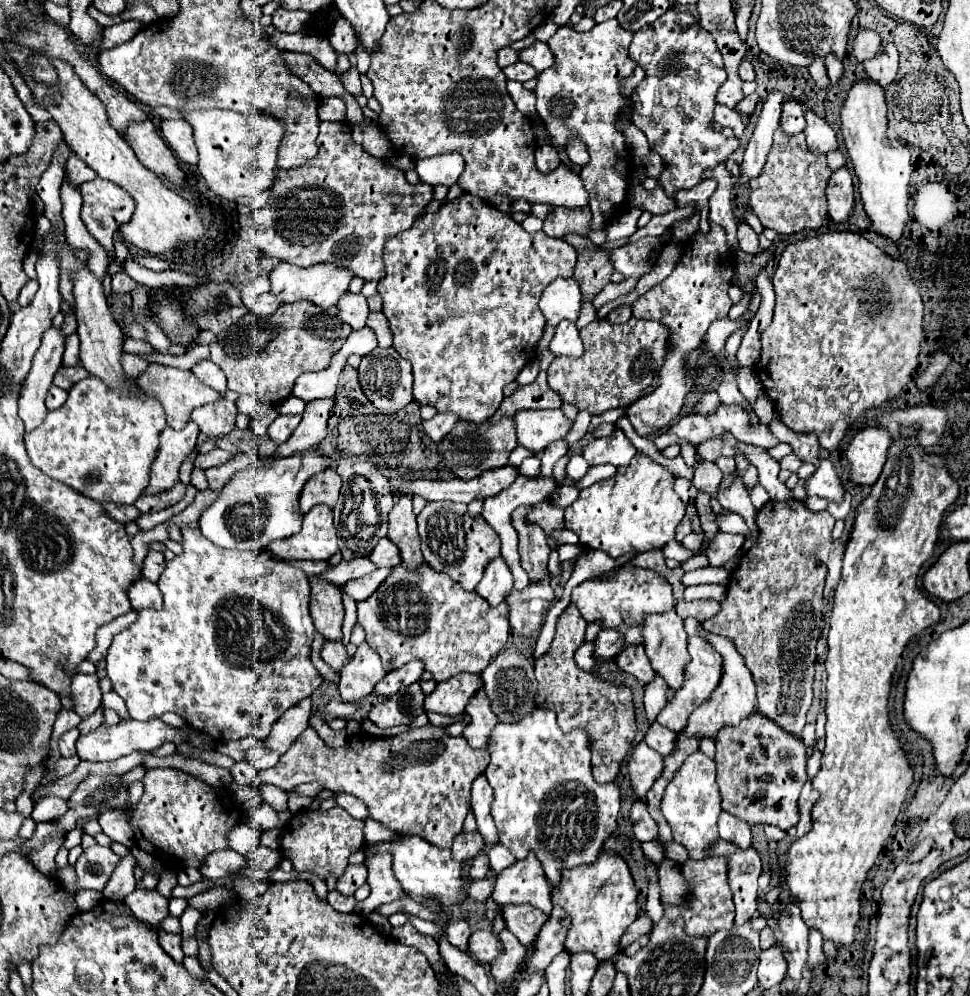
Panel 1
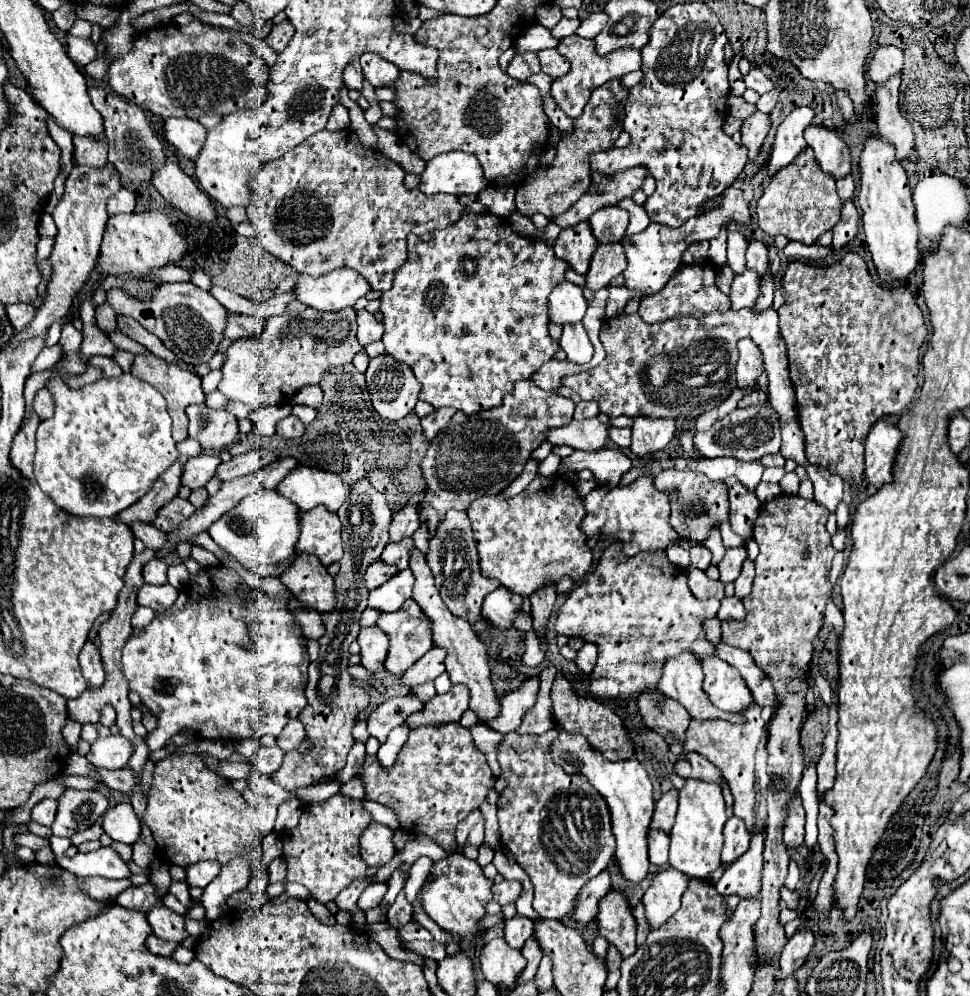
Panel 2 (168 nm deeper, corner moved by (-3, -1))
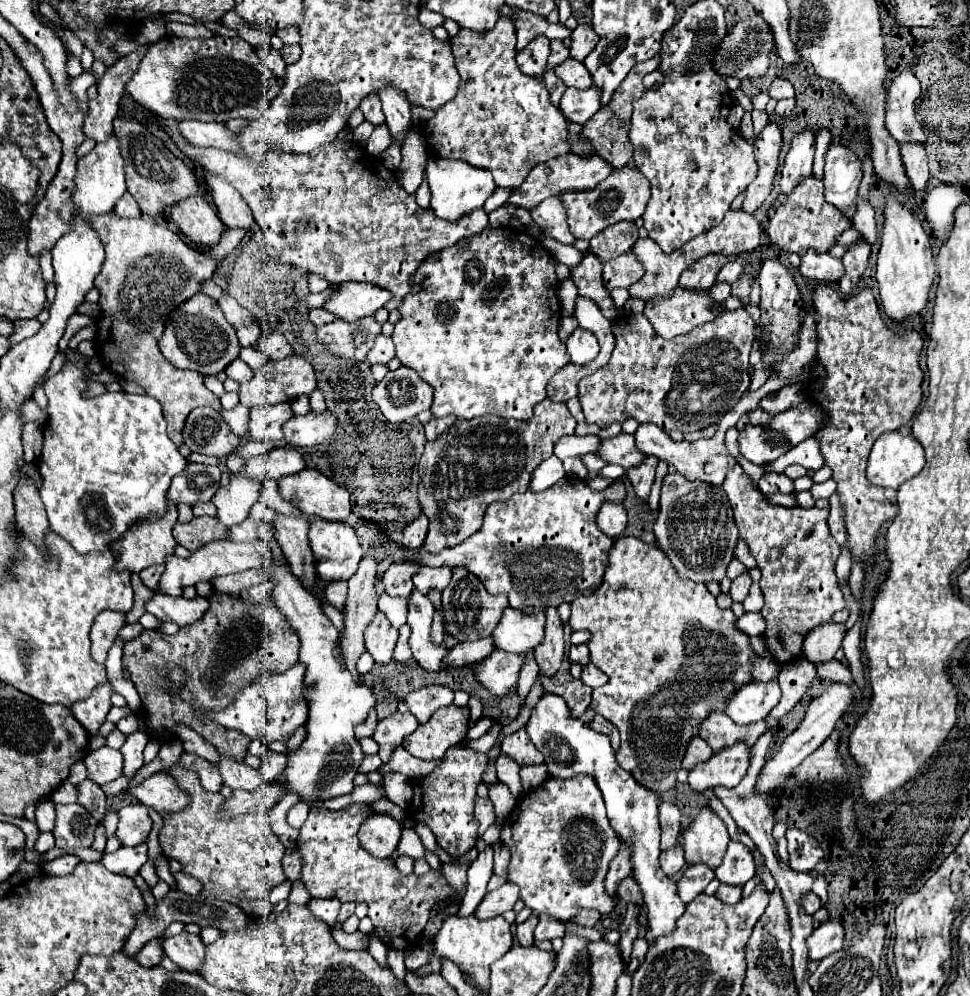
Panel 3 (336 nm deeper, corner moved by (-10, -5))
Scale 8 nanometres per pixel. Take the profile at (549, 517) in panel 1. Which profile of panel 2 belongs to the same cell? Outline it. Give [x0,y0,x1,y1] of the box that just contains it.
[467,477,591,595]

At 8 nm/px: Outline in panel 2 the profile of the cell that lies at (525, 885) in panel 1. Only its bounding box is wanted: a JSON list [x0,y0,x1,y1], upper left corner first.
[493,881,523,905]

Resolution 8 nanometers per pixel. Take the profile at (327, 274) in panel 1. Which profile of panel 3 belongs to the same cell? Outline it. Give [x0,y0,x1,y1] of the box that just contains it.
[324,281,392,321]

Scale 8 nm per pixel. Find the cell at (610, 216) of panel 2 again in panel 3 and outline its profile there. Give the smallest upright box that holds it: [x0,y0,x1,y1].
[590,221,638,261]

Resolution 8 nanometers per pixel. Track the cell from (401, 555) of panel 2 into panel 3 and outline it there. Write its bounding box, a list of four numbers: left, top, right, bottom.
[418,399,576,553]

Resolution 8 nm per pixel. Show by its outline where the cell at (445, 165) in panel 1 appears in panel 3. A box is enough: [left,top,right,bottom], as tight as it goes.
[426,159,496,221]

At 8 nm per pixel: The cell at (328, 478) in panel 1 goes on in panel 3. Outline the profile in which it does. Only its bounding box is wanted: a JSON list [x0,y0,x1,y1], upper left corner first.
[278,469,352,521]

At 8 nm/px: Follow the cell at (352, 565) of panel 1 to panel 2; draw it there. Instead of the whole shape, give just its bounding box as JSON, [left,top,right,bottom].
[363,561,397,589]

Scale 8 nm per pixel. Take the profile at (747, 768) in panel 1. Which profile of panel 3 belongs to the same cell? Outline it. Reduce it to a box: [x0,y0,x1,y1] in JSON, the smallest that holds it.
[786,829,826,873]

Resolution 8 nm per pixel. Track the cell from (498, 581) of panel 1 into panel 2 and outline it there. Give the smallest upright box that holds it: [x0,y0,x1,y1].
[481,585,521,629]

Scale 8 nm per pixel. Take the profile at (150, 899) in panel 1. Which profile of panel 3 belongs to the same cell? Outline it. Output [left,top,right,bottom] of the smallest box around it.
[162,933,204,973]

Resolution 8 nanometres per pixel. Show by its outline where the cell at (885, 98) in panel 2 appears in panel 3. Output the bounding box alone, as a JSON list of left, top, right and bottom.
[900,143,928,191]

